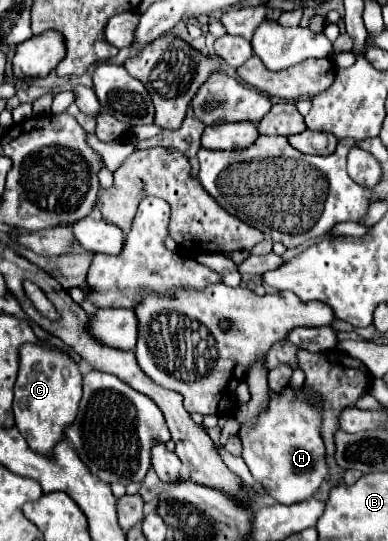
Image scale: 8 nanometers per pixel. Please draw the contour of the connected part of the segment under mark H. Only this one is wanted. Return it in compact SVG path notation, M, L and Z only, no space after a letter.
M286 387L280 395L270 393L270 397L270 407L258 417L258 423L254 427L242 425L240 429L238 437L244 445L242 459L268 495L278 503L290 505L312 497L328 473L324 443L320 437L322 413L318 403L308 401L304 389L292 391Z

